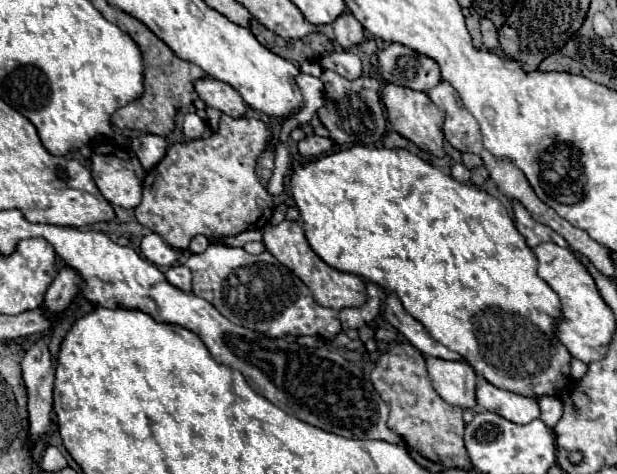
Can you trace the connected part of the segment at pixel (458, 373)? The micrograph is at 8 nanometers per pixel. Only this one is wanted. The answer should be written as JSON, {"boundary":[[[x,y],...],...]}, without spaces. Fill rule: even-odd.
{"boundary":[[[427,358],[429,378],[435,392],[453,406],[459,408],[477,408],[475,400],[475,382],[477,374],[465,362],[449,362],[441,358]]]}

